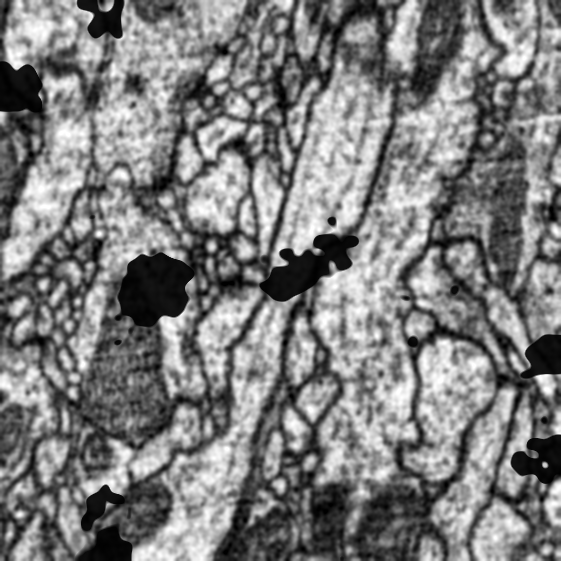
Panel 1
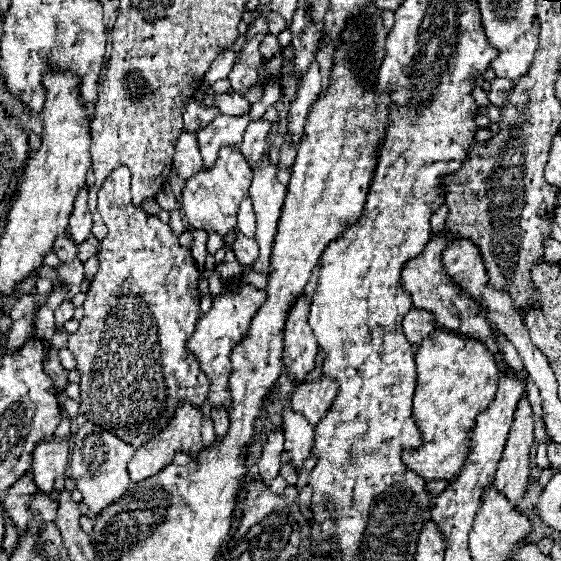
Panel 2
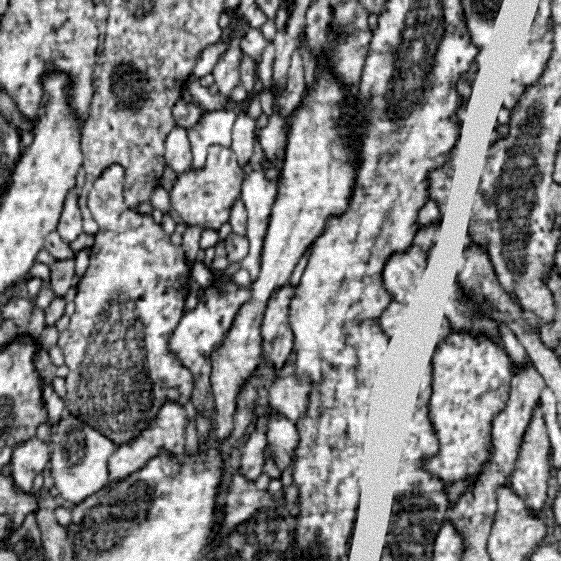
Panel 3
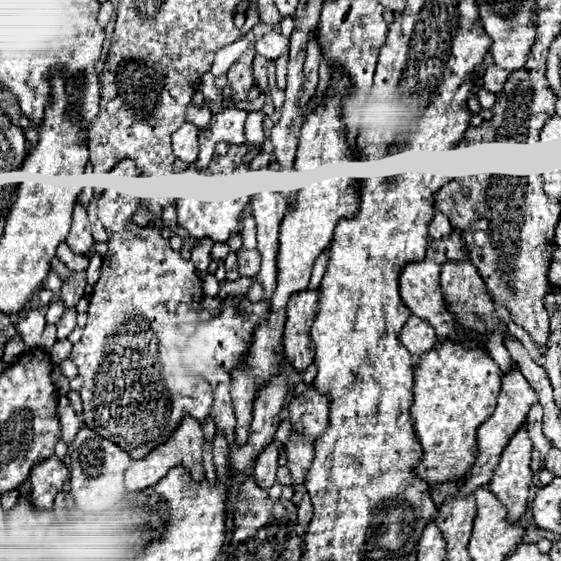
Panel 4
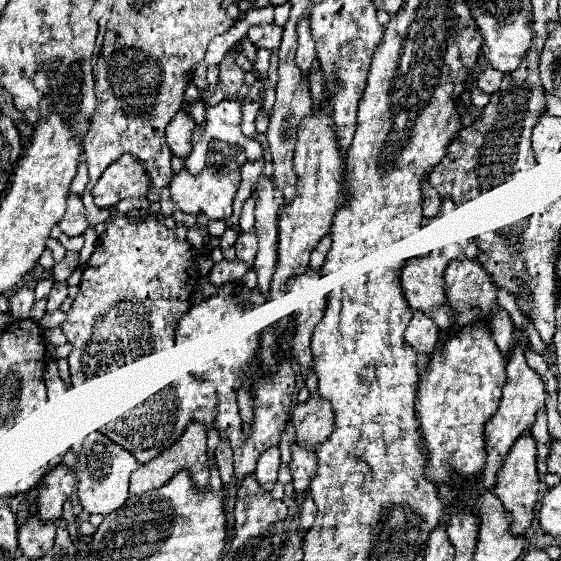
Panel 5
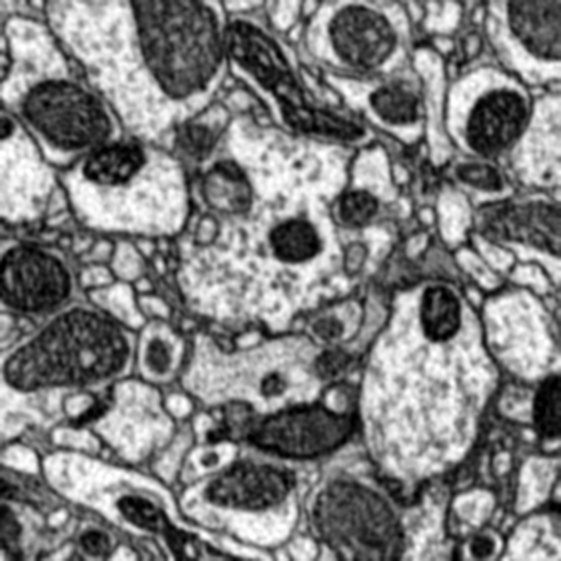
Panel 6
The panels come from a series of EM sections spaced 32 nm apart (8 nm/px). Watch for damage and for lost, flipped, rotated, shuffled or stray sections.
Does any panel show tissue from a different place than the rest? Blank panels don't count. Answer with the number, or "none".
6

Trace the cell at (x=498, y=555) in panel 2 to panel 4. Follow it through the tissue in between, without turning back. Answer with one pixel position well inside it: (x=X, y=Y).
(x=493, y=538)

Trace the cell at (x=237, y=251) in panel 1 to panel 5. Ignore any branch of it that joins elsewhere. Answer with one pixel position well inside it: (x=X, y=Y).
(x=246, y=248)

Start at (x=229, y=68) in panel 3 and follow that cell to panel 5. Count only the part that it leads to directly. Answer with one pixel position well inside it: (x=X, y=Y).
(x=231, y=76)

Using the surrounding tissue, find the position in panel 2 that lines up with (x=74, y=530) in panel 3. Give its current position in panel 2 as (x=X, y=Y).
(x=95, y=535)

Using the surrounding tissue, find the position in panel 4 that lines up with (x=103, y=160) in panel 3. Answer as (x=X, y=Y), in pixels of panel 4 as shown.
(x=111, y=157)

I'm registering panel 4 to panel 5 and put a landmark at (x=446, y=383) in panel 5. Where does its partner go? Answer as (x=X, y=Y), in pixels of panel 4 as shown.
(x=442, y=386)

